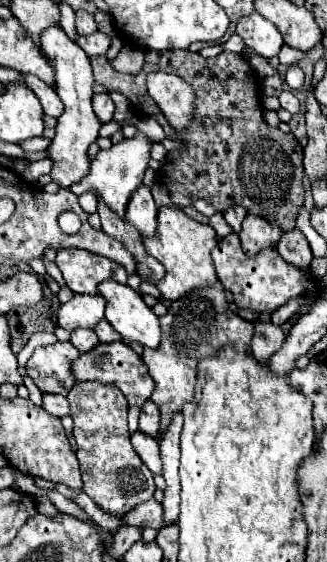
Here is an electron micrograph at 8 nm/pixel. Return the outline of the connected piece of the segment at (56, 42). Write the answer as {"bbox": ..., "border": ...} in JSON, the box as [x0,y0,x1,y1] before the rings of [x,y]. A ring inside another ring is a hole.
{"bbox":[41,26,101,188],"border":[[[49,26],[41,34],[41,48],[45,56],[53,62],[55,74],[57,74],[57,94],[65,104],[65,112],[57,118],[57,134],[49,146],[49,158],[53,160],[53,170],[51,178],[59,182],[63,188],[69,188],[71,184],[79,182],[83,174],[87,174],[89,158],[87,158],[87,148],[91,142],[97,140],[101,122],[93,114],[91,108],[91,96],[93,96],[93,74],[91,74],[91,64],[89,56],[83,54],[83,50],[65,34],[61,26]]]}

